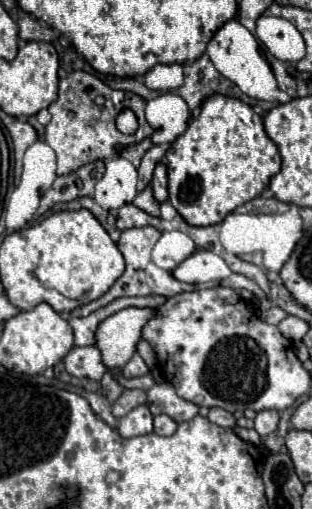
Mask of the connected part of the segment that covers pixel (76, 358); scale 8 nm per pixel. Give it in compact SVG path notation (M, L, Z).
M72 347L72 351L64 357L64 365L70 375L94 381L100 381L106 373L104 363L100 361L100 351L96 347Z

